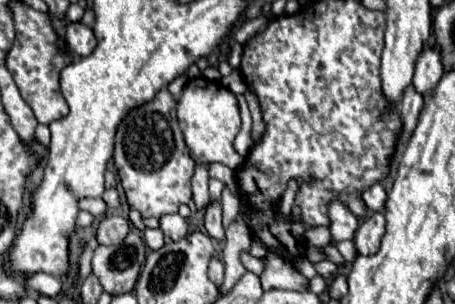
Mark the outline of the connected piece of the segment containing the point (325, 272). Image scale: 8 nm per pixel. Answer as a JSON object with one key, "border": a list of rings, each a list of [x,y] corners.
{"border":[[[331,260],[317,262],[317,264],[315,264],[315,268],[317,268],[317,272],[319,272],[323,278],[327,278],[327,280],[331,280],[331,278],[337,274],[337,270],[339,270]]]}

